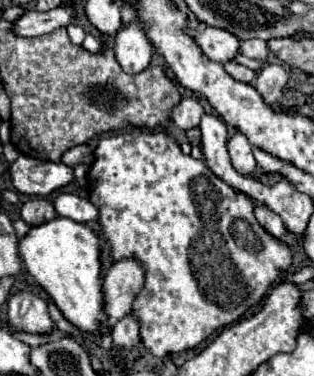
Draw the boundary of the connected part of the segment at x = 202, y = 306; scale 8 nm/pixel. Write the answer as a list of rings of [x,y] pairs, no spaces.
[[[132,131],[132,133],[120,133],[120,135],[100,139],[98,147],[96,147],[96,159],[94,159],[92,167],[88,169],[88,193],[90,193],[90,201],[100,209],[98,221],[104,227],[104,235],[112,247],[112,259],[120,261],[120,259],[136,257],[146,267],[146,285],[140,291],[140,295],[134,299],[132,311],[142,323],[140,337],[142,337],[144,347],[152,355],[184,353],[188,349],[198,347],[202,341],[206,341],[210,335],[214,335],[222,327],[236,323],[248,309],[256,307],[262,301],[262,297],[268,293],[268,289],[272,289],[278,281],[284,279],[284,273],[292,263],[292,251],[288,249],[288,245],[282,243],[280,239],[272,237],[270,233],[266,233],[266,229],[262,229],[262,225],[256,221],[256,217],[252,213],[252,209],[254,209],[252,199],[248,195],[244,195],[242,191],[232,189],[222,179],[218,179],[206,167],[204,161],[184,155],[180,145],[164,131]]]

